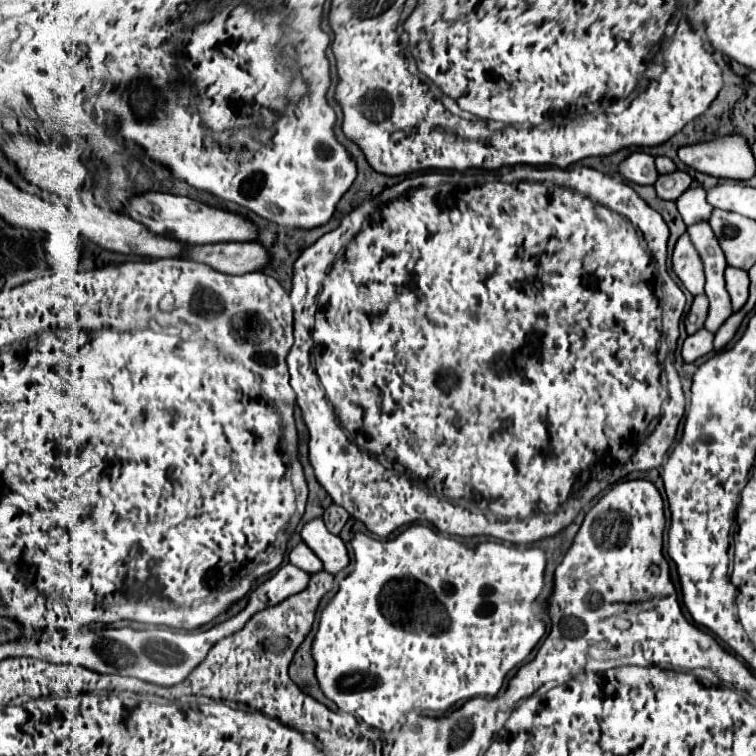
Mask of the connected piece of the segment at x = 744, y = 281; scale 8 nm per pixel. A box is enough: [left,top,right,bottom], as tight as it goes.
[726,267,748,311]

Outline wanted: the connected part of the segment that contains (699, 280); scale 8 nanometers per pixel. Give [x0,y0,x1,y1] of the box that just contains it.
[672,233,704,295]

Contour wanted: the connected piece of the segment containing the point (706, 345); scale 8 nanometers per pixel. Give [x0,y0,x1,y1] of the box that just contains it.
[682,329,714,363]

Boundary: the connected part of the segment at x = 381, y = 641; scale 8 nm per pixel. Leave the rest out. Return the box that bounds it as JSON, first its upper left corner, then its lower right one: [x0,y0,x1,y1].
[312,525,546,731]

